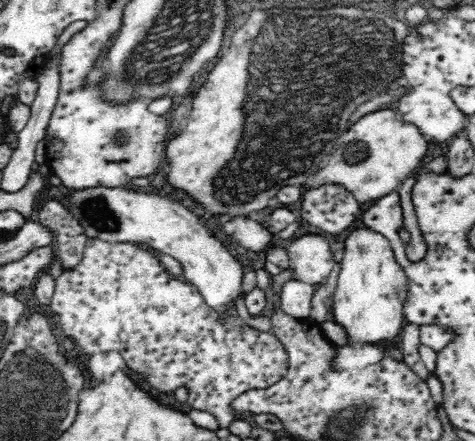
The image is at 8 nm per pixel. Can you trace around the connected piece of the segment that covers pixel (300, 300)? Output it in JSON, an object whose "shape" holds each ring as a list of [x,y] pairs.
{"shape":[[[291,279],[284,283],[279,294],[279,306],[290,317],[301,320],[308,318],[310,300],[317,286]]]}

